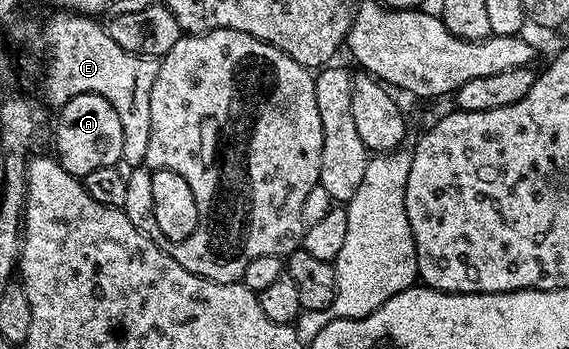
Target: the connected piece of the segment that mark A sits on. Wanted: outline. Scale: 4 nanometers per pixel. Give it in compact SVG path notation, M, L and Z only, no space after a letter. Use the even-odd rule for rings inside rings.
M81 93L61 106L57 113L58 130L54 133L54 145L58 148L56 160L73 177L85 179L88 171L96 171L96 167L117 166L122 161L124 127L108 99L95 93Z

